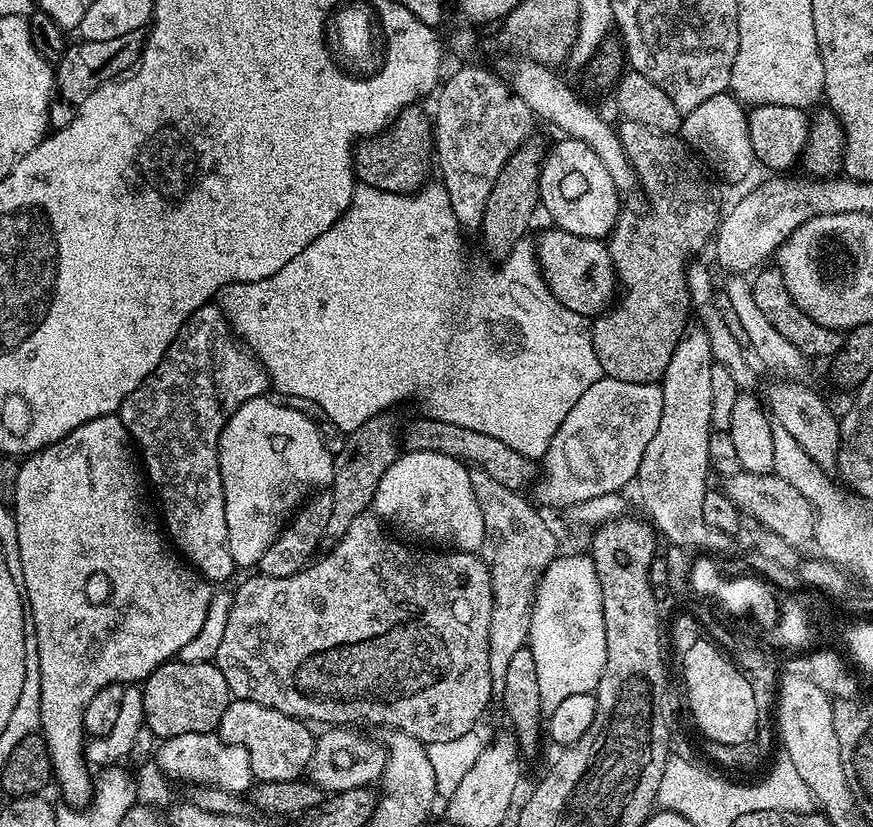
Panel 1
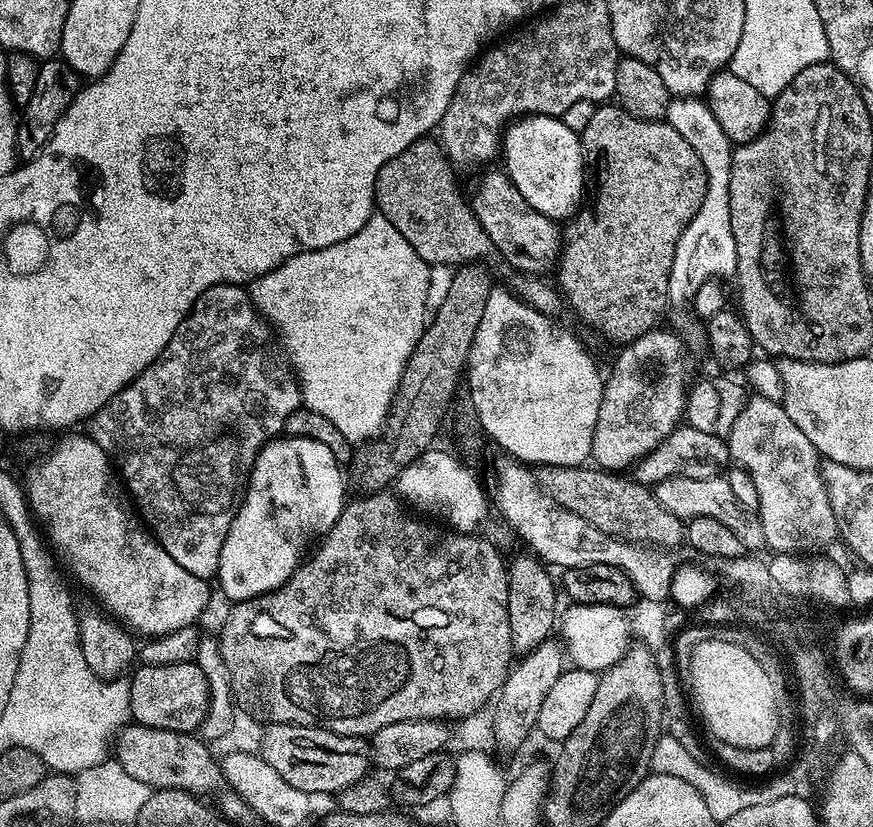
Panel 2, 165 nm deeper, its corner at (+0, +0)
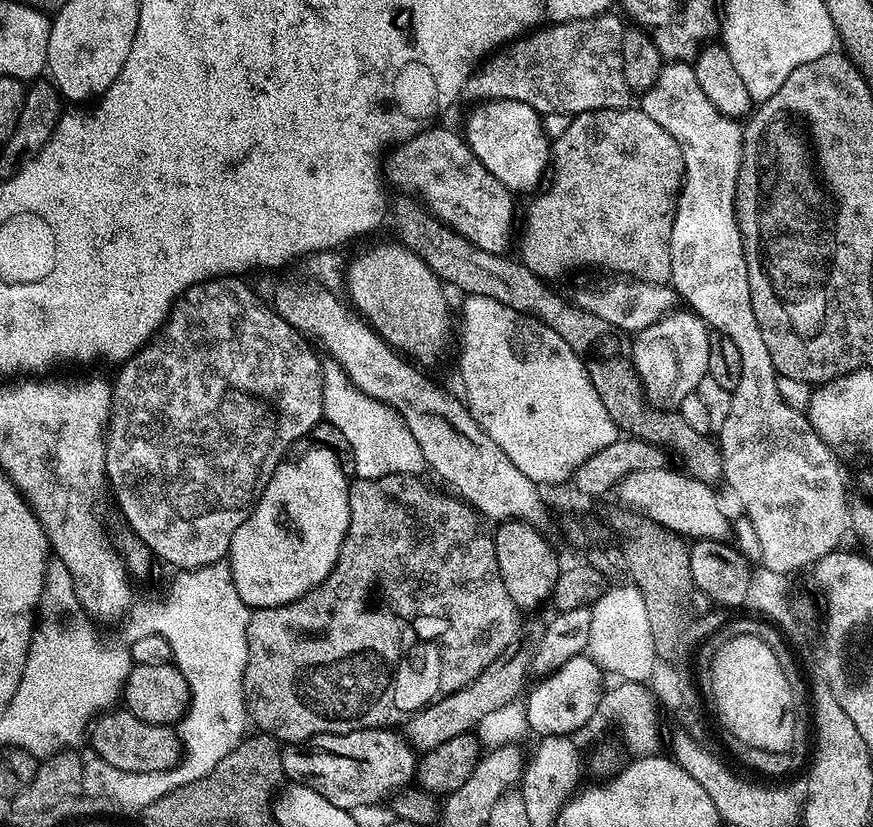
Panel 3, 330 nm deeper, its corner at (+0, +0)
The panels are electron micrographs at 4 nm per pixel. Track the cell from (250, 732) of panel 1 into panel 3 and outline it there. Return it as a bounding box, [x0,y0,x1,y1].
[283,727,417,810]

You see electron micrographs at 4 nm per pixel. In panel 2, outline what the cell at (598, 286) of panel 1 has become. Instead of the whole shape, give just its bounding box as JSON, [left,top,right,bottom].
[470,170,562,274]

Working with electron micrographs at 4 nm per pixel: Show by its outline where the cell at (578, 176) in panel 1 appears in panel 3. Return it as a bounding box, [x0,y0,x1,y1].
[462,100,550,194]

